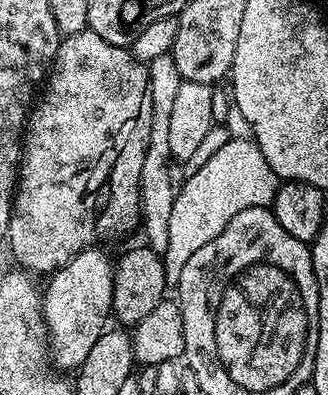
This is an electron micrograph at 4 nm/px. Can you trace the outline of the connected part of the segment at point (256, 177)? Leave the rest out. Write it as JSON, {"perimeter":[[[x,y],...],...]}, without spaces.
{"perimeter":[[[250,137],[231,138],[223,142],[203,163],[199,170],[195,170],[178,187],[173,200],[173,213],[169,215],[169,248],[163,253],[163,265],[168,268],[178,268],[189,264],[193,252],[198,252],[213,240],[213,236],[225,232],[225,224],[237,216],[237,212],[245,212],[245,208],[257,208],[258,206],[270,207],[279,190],[280,179],[269,168],[269,160],[261,152],[261,148]]]}

